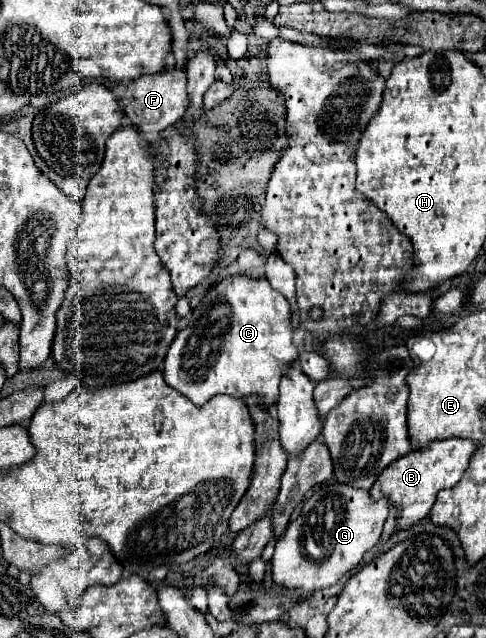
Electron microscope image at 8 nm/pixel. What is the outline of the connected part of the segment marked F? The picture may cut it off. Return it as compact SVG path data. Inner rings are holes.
M169 68L159 74L145 74L133 82L129 82L127 92L123 96L123 110L127 118L143 132L143 134L155 134L165 130L167 126L175 124L183 118L183 114L189 108L189 94L185 90L187 72L183 68Z

